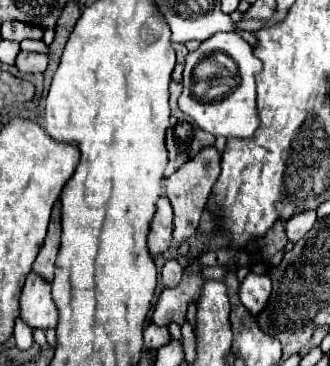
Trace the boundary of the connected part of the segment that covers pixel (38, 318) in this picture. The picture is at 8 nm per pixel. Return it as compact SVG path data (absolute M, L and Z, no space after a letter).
M34 271L26 277L26 285L20 295L20 315L32 329L56 327L58 309L54 305L50 287L52 287L50 281L38 277L38 273Z

